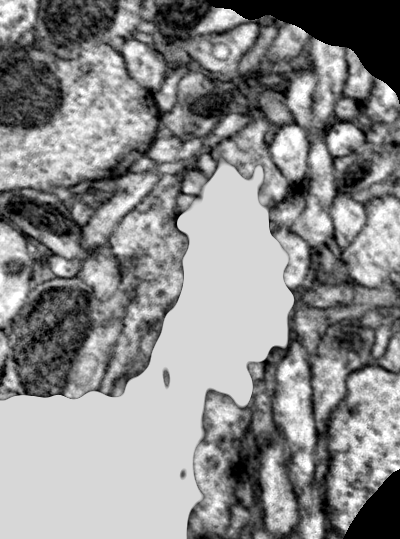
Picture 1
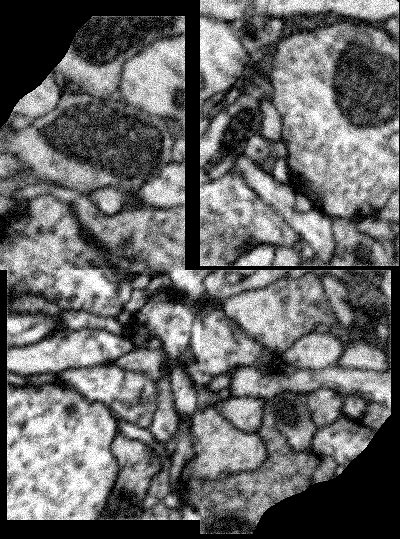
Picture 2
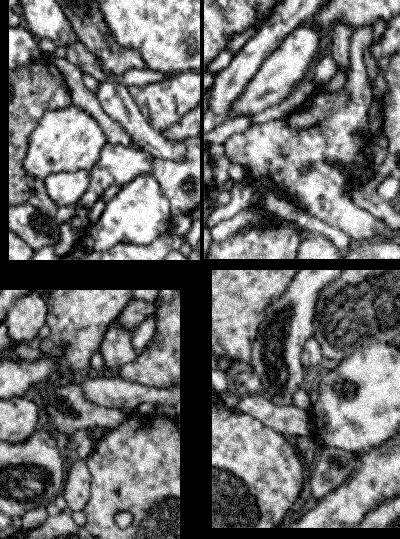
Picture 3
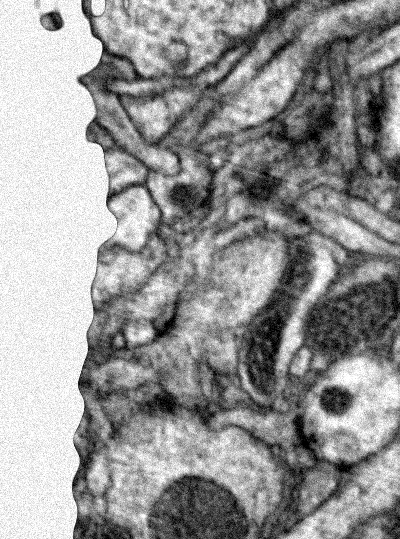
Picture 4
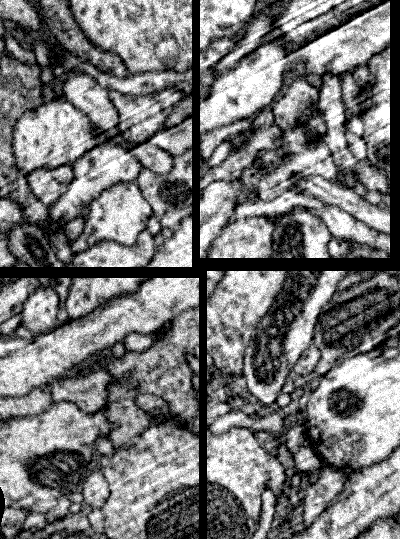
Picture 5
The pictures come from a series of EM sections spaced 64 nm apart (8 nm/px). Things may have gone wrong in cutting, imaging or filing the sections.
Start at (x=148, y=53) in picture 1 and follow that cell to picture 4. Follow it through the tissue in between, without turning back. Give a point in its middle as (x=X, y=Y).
(x=99, y=478)

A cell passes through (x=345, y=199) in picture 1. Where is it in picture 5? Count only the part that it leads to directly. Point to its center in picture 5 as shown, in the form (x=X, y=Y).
(x=48, y=186)

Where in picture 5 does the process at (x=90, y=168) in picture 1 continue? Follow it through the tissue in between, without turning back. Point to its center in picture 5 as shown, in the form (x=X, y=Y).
(x=181, y=508)

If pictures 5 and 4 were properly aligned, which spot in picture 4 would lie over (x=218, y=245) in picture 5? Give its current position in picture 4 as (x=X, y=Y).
(x=229, y=257)

